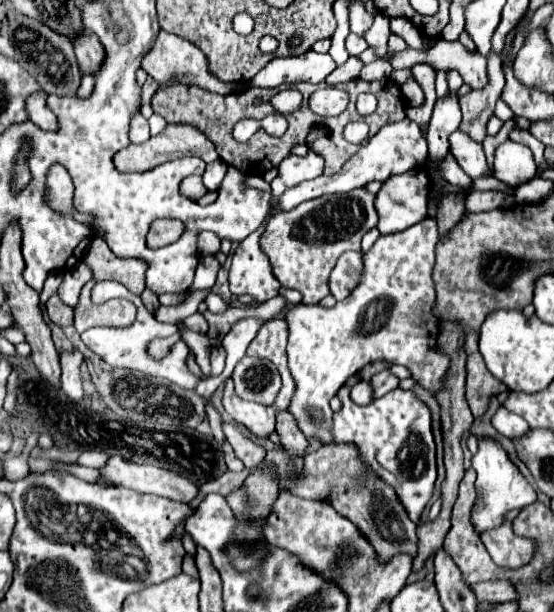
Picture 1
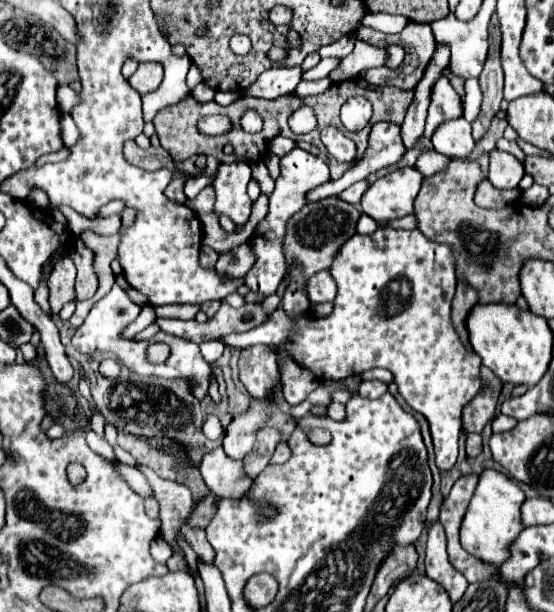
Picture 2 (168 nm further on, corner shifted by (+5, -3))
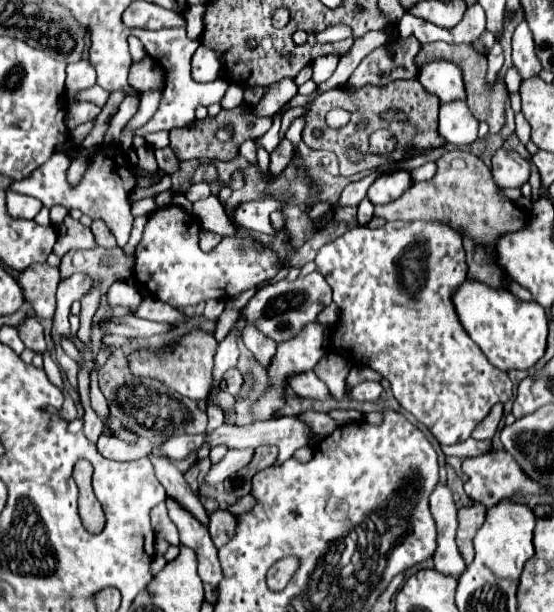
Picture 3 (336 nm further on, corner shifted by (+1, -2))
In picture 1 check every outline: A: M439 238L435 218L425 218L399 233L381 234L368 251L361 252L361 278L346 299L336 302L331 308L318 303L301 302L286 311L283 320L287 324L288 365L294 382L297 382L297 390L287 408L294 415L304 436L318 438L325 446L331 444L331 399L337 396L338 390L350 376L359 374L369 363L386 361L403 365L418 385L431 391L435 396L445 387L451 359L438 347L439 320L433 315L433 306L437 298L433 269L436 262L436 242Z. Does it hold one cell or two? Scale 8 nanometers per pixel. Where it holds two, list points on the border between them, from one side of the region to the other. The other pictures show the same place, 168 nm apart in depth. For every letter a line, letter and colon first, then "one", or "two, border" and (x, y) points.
A: one

